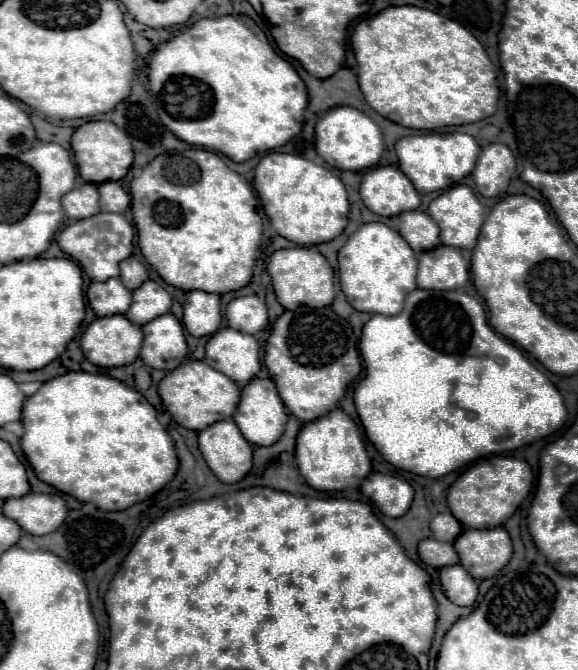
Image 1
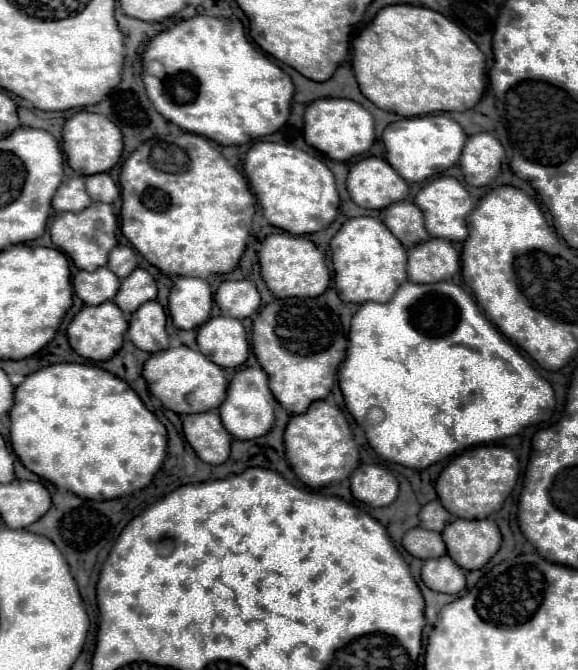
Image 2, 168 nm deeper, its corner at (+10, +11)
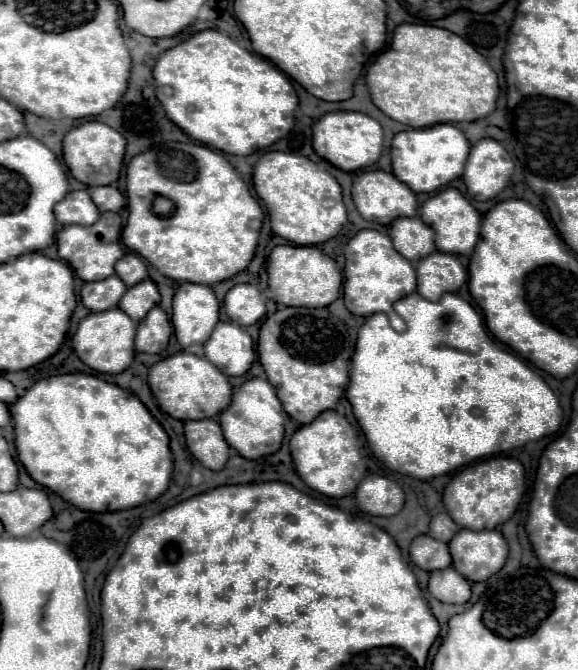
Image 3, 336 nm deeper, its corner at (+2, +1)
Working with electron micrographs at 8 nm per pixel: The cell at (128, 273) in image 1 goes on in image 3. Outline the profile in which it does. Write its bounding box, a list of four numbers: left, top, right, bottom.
[116,254,148,286]

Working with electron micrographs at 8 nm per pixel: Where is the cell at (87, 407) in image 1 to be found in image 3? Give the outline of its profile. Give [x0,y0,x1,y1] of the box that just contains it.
[10,374,172,512]

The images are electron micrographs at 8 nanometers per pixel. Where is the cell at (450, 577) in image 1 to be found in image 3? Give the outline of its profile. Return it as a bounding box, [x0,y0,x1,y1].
[428,566,472,604]

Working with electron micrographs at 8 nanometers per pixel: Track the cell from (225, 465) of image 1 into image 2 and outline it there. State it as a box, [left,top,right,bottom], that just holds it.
[182,410,232,466]

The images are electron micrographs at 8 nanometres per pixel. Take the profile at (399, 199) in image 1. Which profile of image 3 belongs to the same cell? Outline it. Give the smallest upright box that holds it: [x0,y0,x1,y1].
[352,170,416,224]

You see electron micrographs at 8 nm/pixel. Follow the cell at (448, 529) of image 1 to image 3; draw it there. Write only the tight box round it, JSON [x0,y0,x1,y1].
[430,512,460,542]

